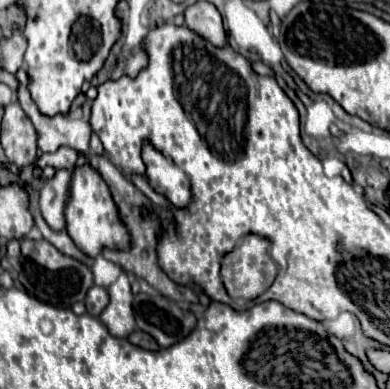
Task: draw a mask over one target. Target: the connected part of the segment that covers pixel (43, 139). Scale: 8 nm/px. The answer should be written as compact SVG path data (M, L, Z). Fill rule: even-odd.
M18 70L16 80L18 80L18 90L16 90L18 102L36 128L38 148L42 152L56 152L60 146L70 146L70 148L84 152L84 155L88 156L88 140L90 140L90 132L92 132L90 120L88 120L91 113L90 104L84 103L82 116L78 118L78 122L70 116L56 116L56 118L40 116L36 104L32 104L32 98L28 96L26 72Z

